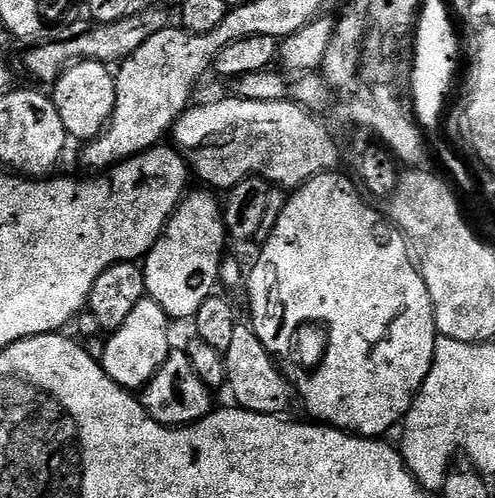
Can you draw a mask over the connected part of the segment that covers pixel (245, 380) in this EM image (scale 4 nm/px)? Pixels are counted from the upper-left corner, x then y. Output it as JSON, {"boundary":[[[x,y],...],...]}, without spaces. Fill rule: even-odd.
{"boundary":[[[239,323],[224,354],[226,359],[226,385],[235,397],[241,408],[253,413],[263,413],[269,417],[285,414],[286,408],[292,401],[292,385],[285,373],[282,372],[279,362],[260,343],[253,328],[249,324]]]}

